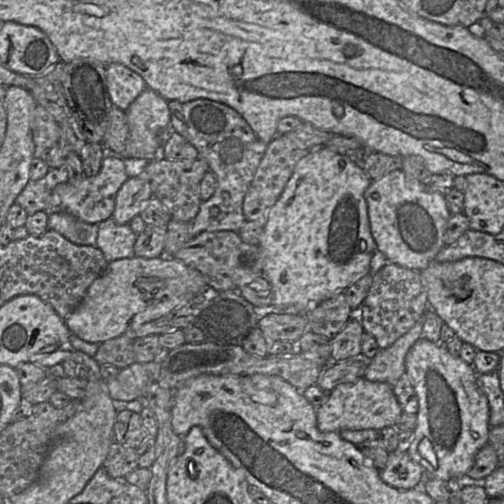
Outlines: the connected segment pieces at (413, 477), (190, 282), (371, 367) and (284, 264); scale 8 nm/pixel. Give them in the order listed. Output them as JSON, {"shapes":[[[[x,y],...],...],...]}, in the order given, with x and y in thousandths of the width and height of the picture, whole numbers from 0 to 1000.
{"shapes":[[[[804,889],[772,899],[762,931],[752,933],[760,956],[792,972],[819,970],[835,950],[841,931],[821,917]]],[[[266,508],[216,520],[206,540],[181,563],[161,601],[127,631],[141,661],[179,681],[202,681],[236,669],[256,653],[313,633],[351,613],[391,585],[421,579],[405,548],[343,510],[286,512]]],[[[835,627],[815,653],[774,688],[752,692],[748,702],[730,714],[720,748],[738,758],[764,758],[782,768],[794,748],[806,740],[806,704],[835,671],[839,645],[841,627]]],[[[647,290],[615,296],[591,319],[556,391],[534,415],[512,488],[522,514],[522,546],[544,579],[540,607],[554,617],[575,623],[609,621],[633,601],[683,579],[726,544],[742,544],[748,520],[746,482],[734,458],[722,389],[738,357],[714,327],[718,325],[708,325]]]]}

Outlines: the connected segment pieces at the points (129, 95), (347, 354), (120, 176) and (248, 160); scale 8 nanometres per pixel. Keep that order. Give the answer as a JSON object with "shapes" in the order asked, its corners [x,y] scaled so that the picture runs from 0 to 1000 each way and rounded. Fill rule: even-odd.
{"shapes":[[[[236,125],[210,131],[210,159],[224,208],[244,220],[292,175],[276,147]]],[[[702,623],[681,655],[655,675],[659,716],[677,718],[718,706],[716,683],[720,661],[722,653],[710,625]]],[[[204,312],[192,347],[183,351],[167,349],[163,357],[147,357],[145,363],[115,365],[101,387],[101,415],[107,421],[137,423],[177,444],[210,438],[222,433],[232,381],[254,353],[252,331],[240,312]]],[[[407,194],[375,202],[333,200],[339,260],[355,264],[411,319],[415,339],[429,347],[423,387],[397,405],[391,429],[379,438],[379,472],[405,458],[454,456],[474,460],[488,440],[482,423],[484,391],[506,341],[526,308],[532,286],[520,282],[492,242],[452,208]],[[433,411],[431,429],[419,429],[419,413]]]]}

